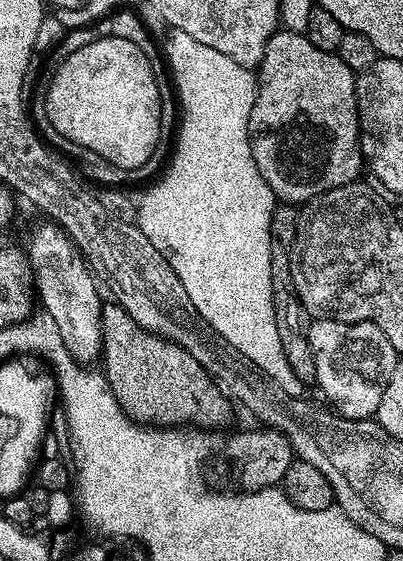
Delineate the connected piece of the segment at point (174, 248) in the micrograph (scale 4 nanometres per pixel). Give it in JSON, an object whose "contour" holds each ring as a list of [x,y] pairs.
{"contour":[[[169,28],[167,30],[168,38],[165,41],[162,41],[162,52],[166,58],[166,65],[167,68],[170,70],[170,77],[171,80],[174,82],[176,86],[176,91],[178,94],[178,109],[179,109],[179,117],[178,117],[178,136],[175,138],[176,141],[176,150],[172,153],[172,162],[167,165],[166,168],[159,174],[160,181],[153,180],[151,184],[152,186],[149,187],[148,190],[144,193],[144,198],[139,198],[138,201],[138,224],[140,230],[146,235],[146,239],[152,246],[157,249],[158,252],[161,253],[162,256],[168,260],[170,263],[170,267],[173,271],[176,272],[178,275],[178,279],[182,279],[182,287],[189,292],[190,295],[190,302],[196,308],[196,312],[199,313],[200,320],[204,323],[204,325],[210,327],[210,329],[217,333],[220,336],[224,336],[228,338],[229,343],[233,345],[233,347],[237,348],[238,351],[245,355],[250,355],[250,361],[253,366],[259,369],[261,372],[265,373],[266,376],[270,376],[272,380],[276,381],[277,384],[283,385],[284,389],[290,393],[291,395],[299,394],[302,389],[302,382],[296,378],[294,375],[294,371],[290,367],[290,363],[286,363],[286,355],[282,355],[280,353],[280,344],[276,342],[278,339],[278,327],[274,324],[274,298],[272,296],[272,277],[271,277],[271,255],[272,255],[272,214],[275,212],[278,206],[278,198],[275,193],[273,193],[271,187],[266,183],[266,179],[262,179],[262,175],[258,171],[258,167],[254,163],[254,155],[252,154],[252,140],[248,137],[248,120],[250,119],[250,111],[254,107],[254,99],[256,98],[256,87],[258,84],[257,78],[254,76],[253,70],[247,69],[246,67],[242,67],[238,63],[234,63],[234,59],[230,59],[230,55],[222,55],[222,51],[214,51],[214,47],[206,47],[206,43],[198,43],[198,39],[194,39],[190,35],[186,35],[186,31],[182,31],[181,29],[174,29]]]}

